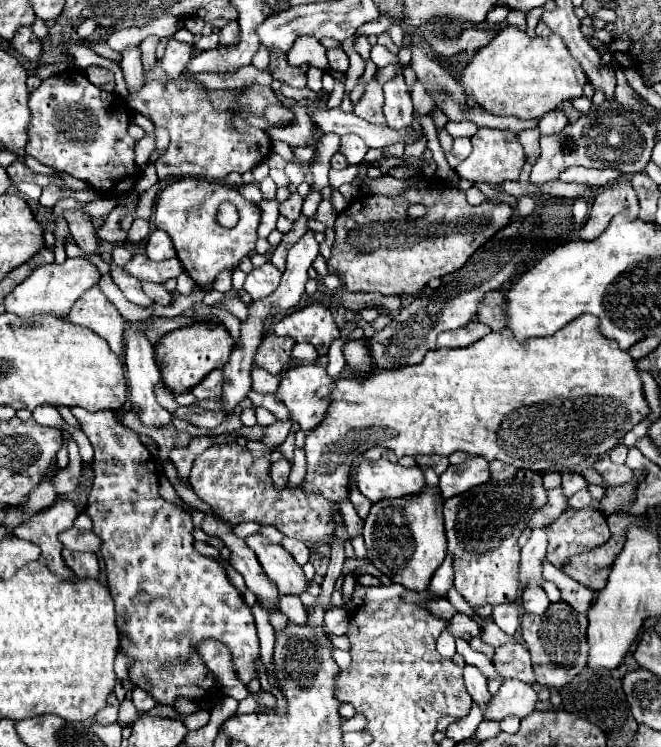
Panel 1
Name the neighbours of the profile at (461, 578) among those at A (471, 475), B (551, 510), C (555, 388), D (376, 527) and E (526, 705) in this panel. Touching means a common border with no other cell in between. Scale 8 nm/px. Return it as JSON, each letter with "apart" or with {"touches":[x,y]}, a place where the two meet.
{"A":{"touches":[467,490]},"B":{"touches":[537,508]},"C":{"touches":[530,470]},"D":{"touches":[443,526]},"E":"apart"}

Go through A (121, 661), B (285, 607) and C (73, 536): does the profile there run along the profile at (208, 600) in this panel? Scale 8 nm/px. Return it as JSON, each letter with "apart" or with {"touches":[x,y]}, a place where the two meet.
{"A":{"touches":[129,665]},"B":"apart","C":{"touches":[97,537]}}

